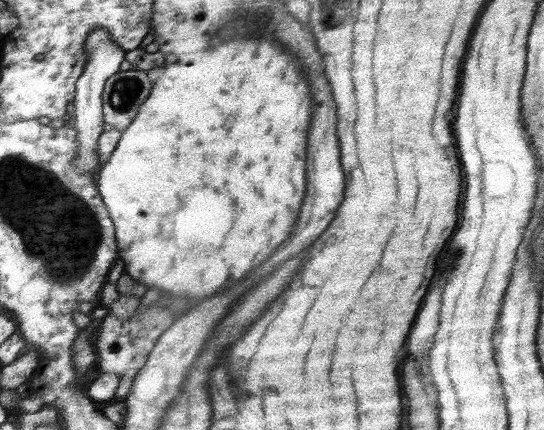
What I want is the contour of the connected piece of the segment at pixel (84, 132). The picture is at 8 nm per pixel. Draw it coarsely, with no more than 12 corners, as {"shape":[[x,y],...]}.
{"shape":[[104,28],[86,38],[87,66],[75,84],[82,174],[101,165],[97,142],[104,132],[102,91],[120,71],[126,51]]}

